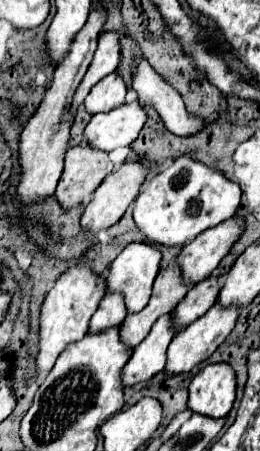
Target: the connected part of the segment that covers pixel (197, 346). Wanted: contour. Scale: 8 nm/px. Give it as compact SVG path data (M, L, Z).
M214 303L200 319L196 319L194 323L190 323L188 327L184 327L170 343L168 347L168 363L166 363L166 371L168 375L178 375L178 373L188 373L194 365L206 361L216 349L218 345L230 335L230 331L236 325L236 319L240 315L240 307L238 305L218 305Z

